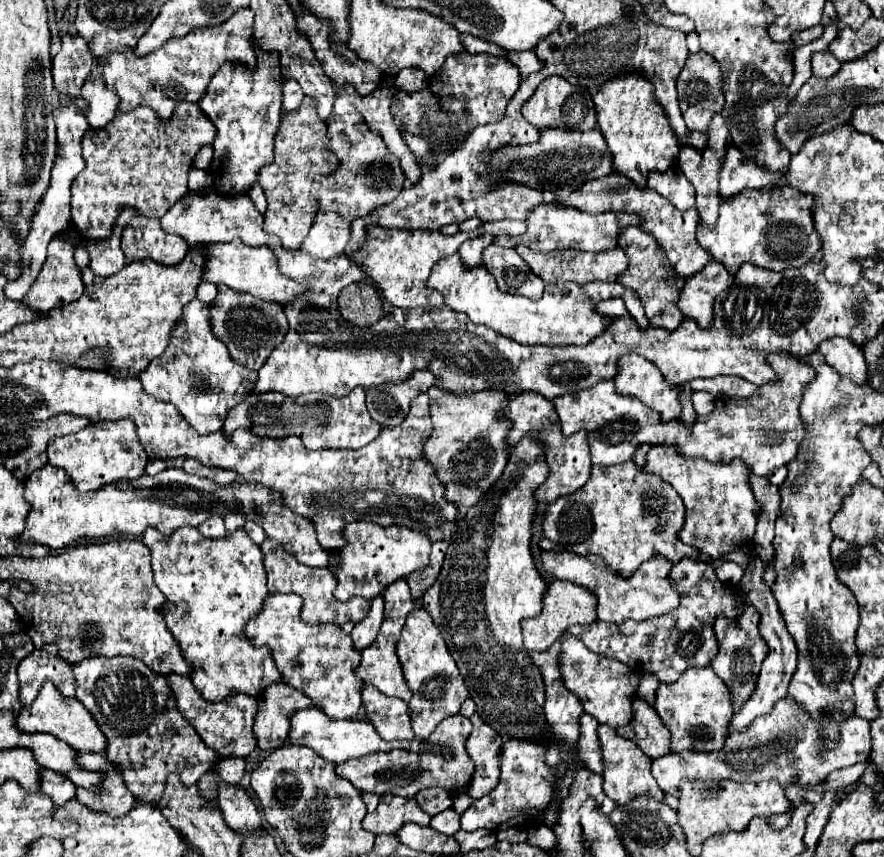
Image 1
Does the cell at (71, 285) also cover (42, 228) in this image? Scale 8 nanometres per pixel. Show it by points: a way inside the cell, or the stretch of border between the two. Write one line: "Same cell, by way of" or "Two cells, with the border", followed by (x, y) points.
Two cells, with the border (22, 301), (42, 270), (51, 238), (60, 233), (63, 234)

